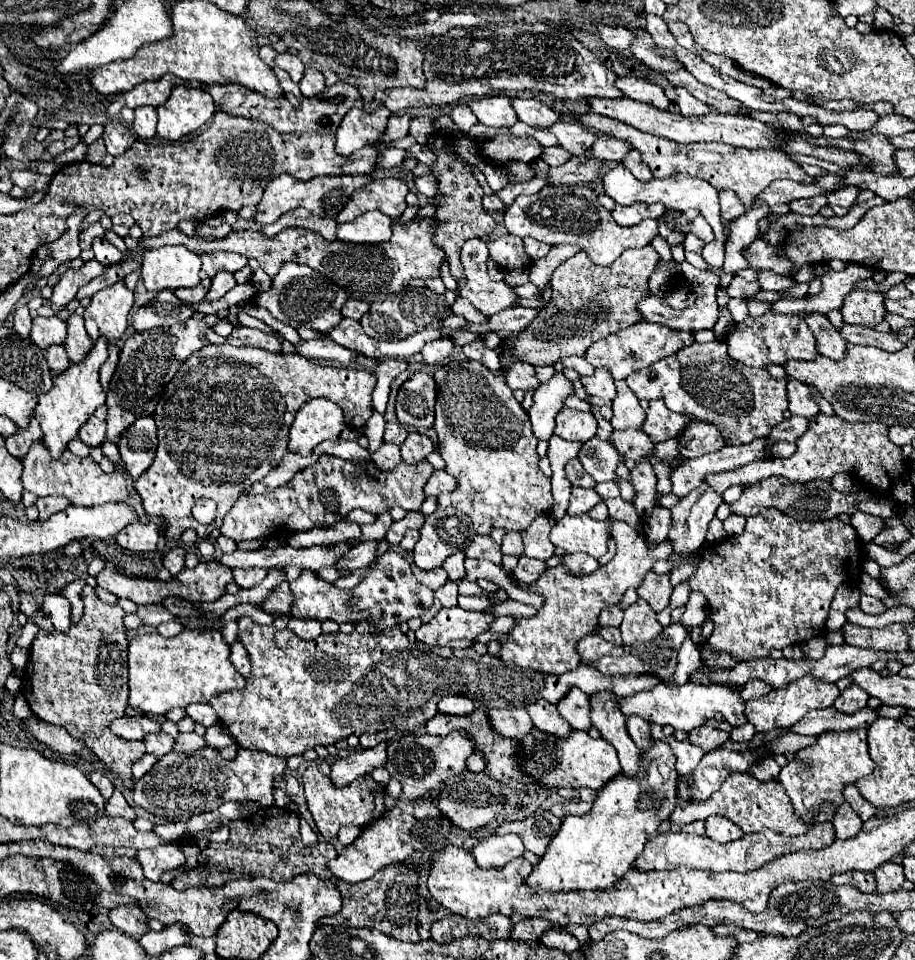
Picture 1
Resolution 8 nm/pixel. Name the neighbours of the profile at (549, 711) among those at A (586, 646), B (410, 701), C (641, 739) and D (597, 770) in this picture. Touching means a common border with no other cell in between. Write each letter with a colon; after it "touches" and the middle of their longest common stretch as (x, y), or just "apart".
A: apart
B: touches (542, 698)
C: apart
D: touches (552, 734)

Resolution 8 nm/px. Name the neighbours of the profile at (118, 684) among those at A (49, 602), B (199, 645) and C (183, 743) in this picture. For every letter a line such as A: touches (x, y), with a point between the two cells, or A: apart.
A: touches (63, 632)
B: touches (127, 673)
C: apart

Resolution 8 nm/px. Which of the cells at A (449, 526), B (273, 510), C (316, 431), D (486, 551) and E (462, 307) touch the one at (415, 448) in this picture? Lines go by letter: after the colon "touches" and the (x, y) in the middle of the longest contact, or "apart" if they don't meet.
A: apart
B: touches (414, 462)
C: apart
D: apart
E: apart

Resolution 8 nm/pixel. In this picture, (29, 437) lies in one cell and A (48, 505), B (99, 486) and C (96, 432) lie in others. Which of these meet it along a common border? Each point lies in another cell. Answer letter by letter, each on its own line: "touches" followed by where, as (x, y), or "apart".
A: apart
B: touches (30, 449)
C: apart

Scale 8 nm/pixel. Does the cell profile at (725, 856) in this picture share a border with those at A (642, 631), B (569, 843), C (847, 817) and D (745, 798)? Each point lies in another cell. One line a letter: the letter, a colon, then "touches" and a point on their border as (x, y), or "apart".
A: apart
B: touches (642, 849)
C: touches (833, 827)
D: touches (779, 832)

